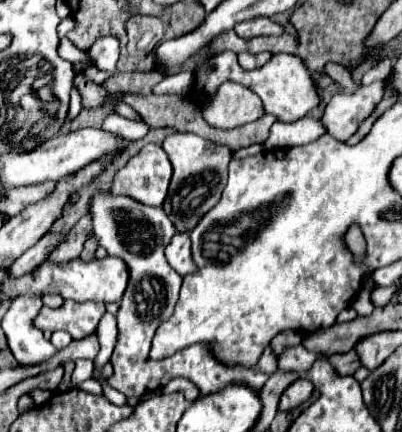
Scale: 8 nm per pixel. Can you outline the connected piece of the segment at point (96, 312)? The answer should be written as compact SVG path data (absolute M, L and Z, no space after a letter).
M65 300L59 308L43 306L33 318L33 326L39 330L69 330L73 338L85 338L91 334L101 316L105 314L105 302L75 302Z

